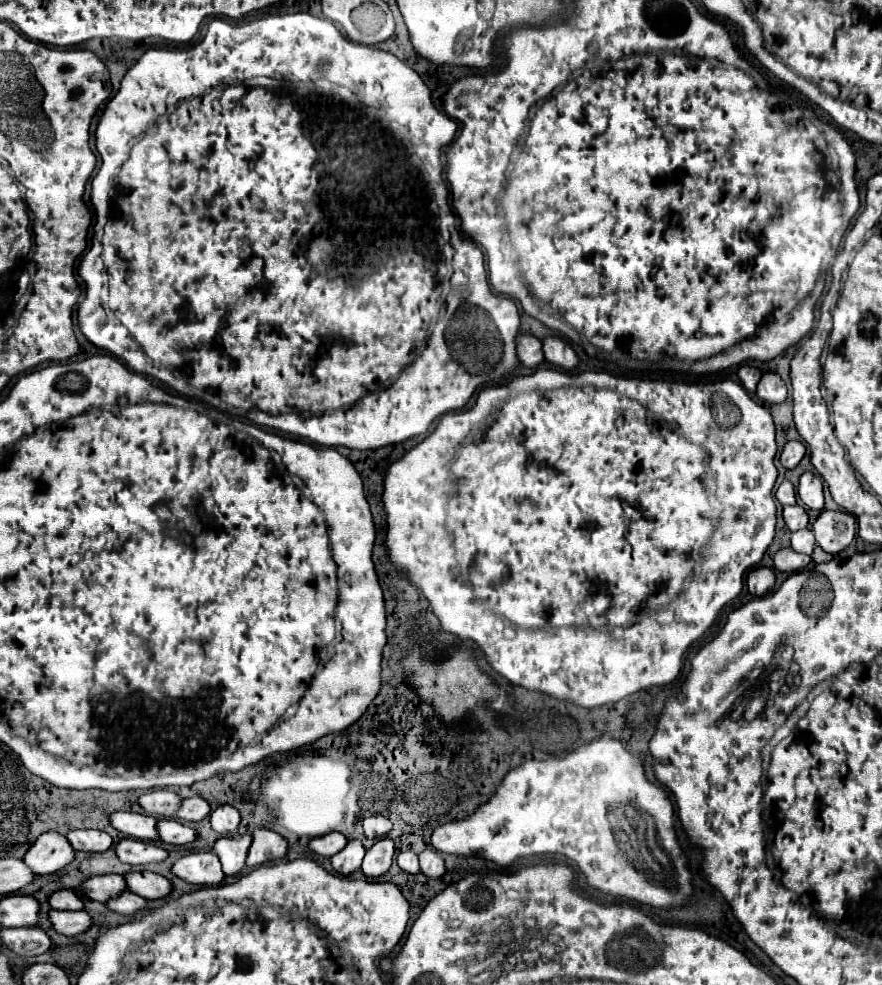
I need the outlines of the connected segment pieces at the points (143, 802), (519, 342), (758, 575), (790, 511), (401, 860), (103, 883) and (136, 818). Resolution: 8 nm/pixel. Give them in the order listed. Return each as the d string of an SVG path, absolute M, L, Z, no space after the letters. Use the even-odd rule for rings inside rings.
M151 790L151 792L145 792L139 796L139 806L147 814L171 818L179 808L179 800L181 800L181 796L171 790ZM165 814L169 814L169 816L165 816Z
M519 332L515 338L515 350L517 350L517 358L523 366L527 368L537 368L545 358L543 358L543 350L541 350L541 340Z
M755 568L747 576L747 588L753 596L767 596L775 586L775 572L771 568Z
M795 504L795 506L785 506L783 508L783 520L787 524L787 528L791 532L795 530L801 530L801 528L807 528L807 512L803 506Z
M401 852L397 856L397 864L403 872L409 872L409 874L419 874L419 860L417 860L417 854L415 852Z
M107 874L107 876L89 876L81 886L79 886L79 894L87 896L89 900L99 900L105 902L109 898L115 898L119 892L123 892L125 880L123 876L117 874Z
M113 812L109 814L109 822L125 836L157 836L155 832L155 818L135 812Z

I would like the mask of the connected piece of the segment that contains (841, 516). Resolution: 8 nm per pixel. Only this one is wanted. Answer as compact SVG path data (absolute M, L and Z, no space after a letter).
M823 510L813 524L817 544L829 552L837 554L847 548L855 536L855 518L845 512L829 512Z

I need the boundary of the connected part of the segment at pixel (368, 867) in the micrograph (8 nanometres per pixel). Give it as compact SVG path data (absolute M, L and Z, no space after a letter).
M389 838L377 840L367 850L367 854L363 858L363 864L361 864L361 870L365 872L367 878L379 878L389 870L391 862L393 862L393 854L395 854L393 840L389 840Z

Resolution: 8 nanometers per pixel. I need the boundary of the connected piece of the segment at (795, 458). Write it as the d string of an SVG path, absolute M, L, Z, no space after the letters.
M787 442L783 446L783 452L781 452L779 460L785 468L795 468L801 462L803 456L805 456L805 446L801 442Z

